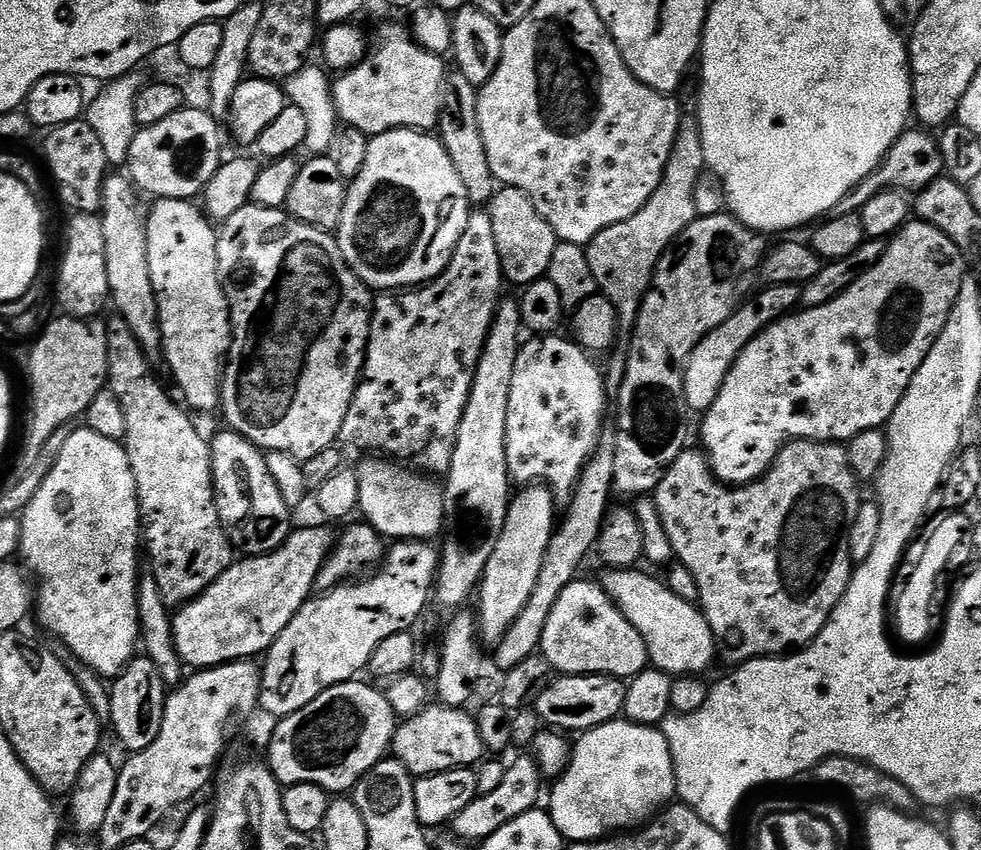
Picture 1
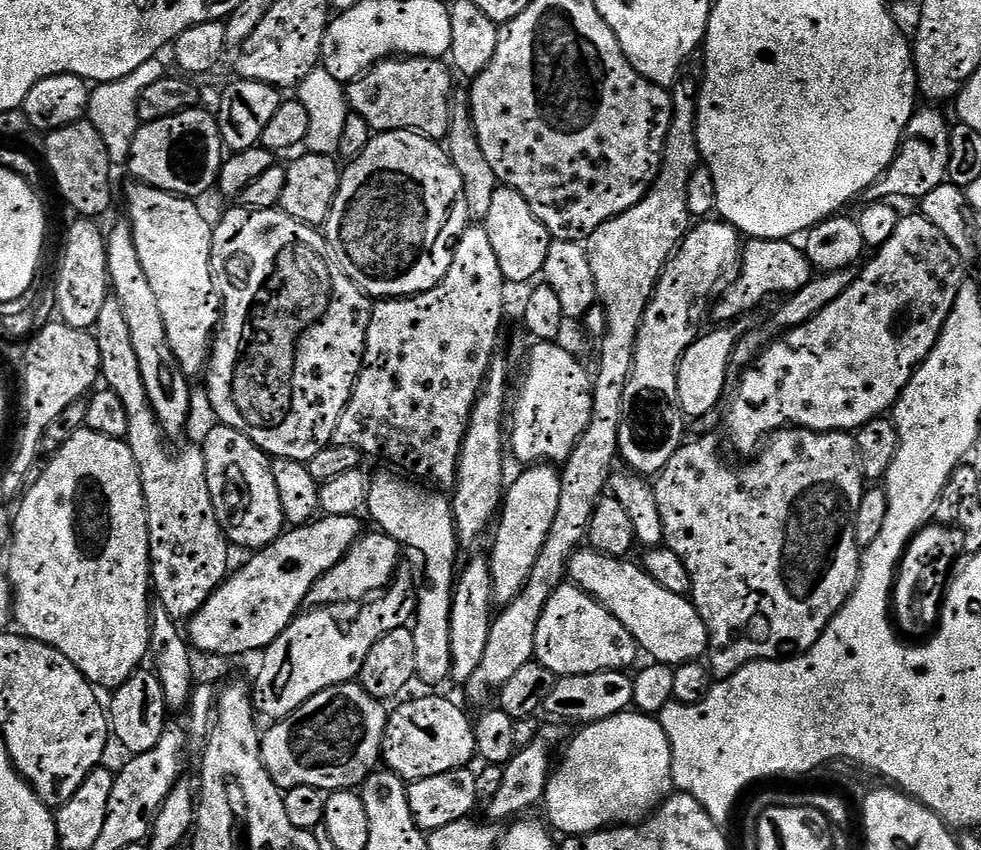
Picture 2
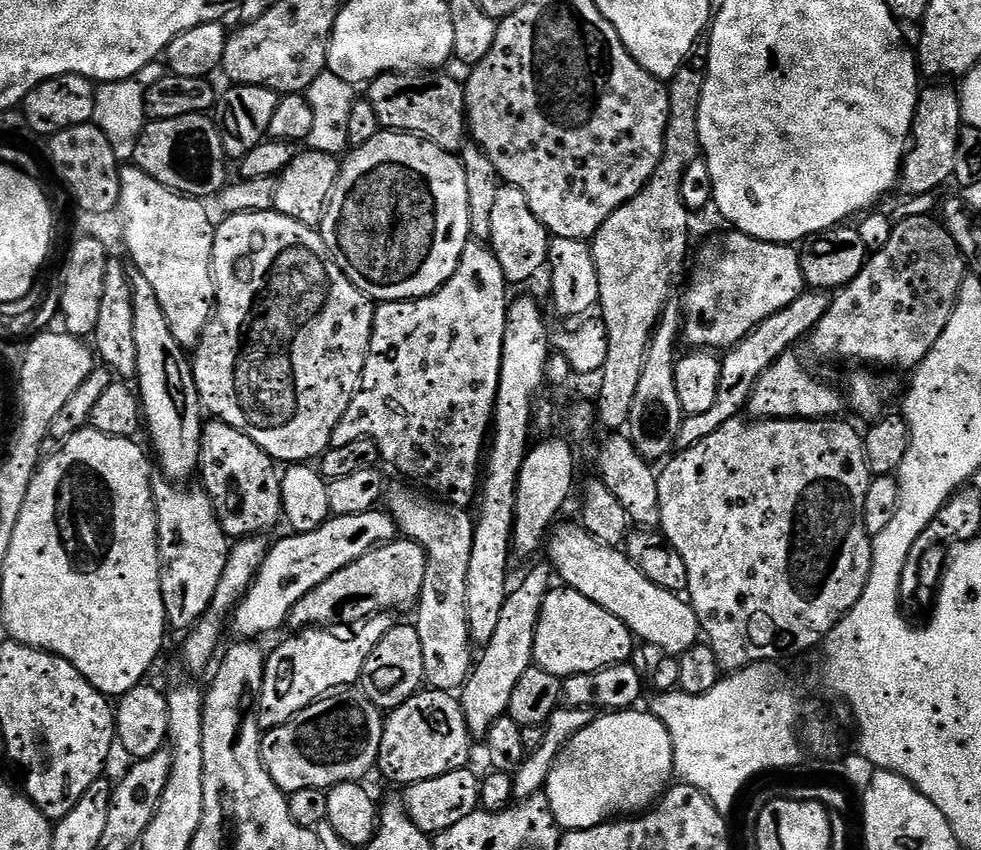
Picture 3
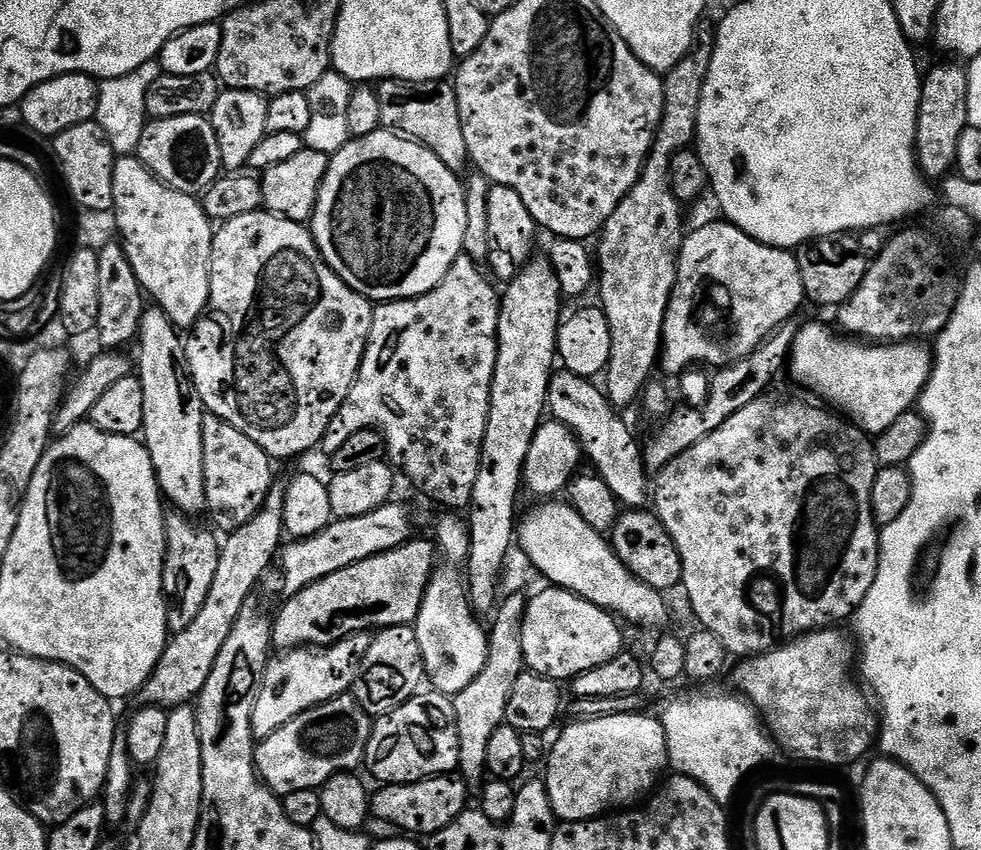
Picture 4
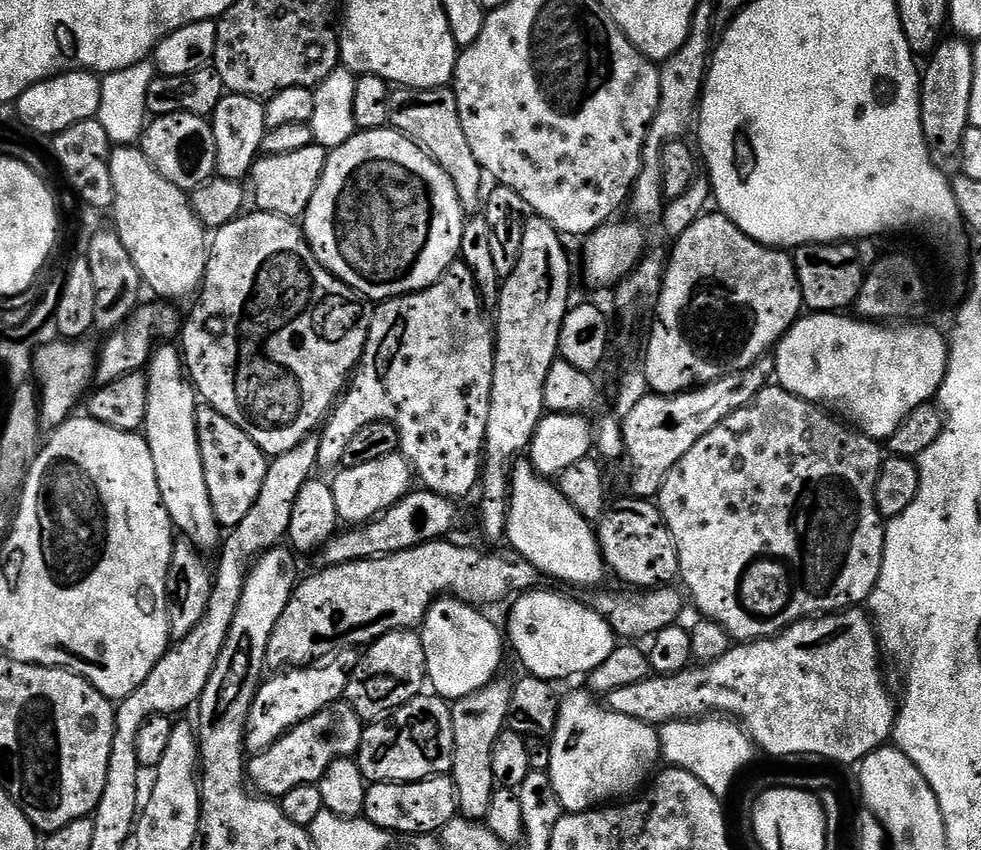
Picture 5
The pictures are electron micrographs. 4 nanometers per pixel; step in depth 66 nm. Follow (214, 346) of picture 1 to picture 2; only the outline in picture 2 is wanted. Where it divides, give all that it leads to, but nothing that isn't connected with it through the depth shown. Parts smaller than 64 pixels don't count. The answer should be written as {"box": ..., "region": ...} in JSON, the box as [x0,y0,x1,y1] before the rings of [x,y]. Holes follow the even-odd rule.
{"box":[127,182,222,378],"region":[[[132,182],[128,188],[127,223],[132,225],[138,259],[162,309],[166,338],[178,366],[189,378],[208,367],[212,341],[222,315],[222,301],[212,270],[213,225],[195,208],[191,199],[158,190],[149,184]]]}

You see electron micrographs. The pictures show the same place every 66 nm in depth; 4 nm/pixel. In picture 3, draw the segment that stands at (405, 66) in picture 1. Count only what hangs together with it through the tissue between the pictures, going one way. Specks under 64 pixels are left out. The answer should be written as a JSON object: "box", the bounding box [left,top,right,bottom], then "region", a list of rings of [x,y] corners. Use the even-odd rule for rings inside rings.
{"box":[366,70,466,154],"region":[[[436,70],[427,74],[390,72],[367,85],[366,98],[374,106],[374,114],[378,114],[381,129],[407,132],[456,154],[466,144],[464,89],[459,79],[440,75],[444,74]]]}

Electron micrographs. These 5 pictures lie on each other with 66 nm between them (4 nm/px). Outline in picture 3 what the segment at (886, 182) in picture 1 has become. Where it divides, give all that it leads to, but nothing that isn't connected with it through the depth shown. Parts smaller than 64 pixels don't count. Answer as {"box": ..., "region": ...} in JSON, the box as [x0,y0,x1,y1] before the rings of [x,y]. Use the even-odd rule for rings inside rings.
{"box":[900,86,962,196],"region":[[[932,86],[921,91],[912,119],[912,135],[901,165],[900,190],[912,196],[924,196],[953,177],[954,157],[962,125],[960,98],[955,89]]]}

